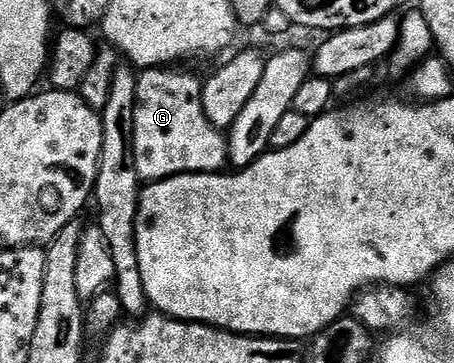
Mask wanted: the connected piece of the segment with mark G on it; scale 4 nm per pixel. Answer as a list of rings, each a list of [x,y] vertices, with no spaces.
[[[173,67],[147,69],[137,78],[133,158],[138,178],[145,183],[184,173],[220,173],[227,165],[226,134],[213,128],[201,107],[202,78],[175,70]]]

